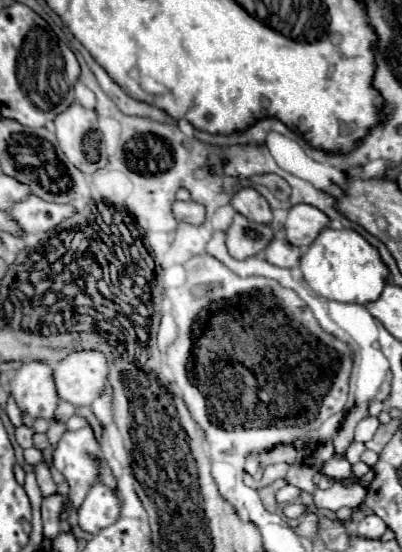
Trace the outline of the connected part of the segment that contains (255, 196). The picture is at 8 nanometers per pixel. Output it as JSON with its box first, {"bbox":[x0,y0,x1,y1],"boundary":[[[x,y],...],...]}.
{"bbox":[231,188,273,224],"boundary":[[[241,188],[233,198],[231,204],[239,214],[243,214],[249,222],[257,224],[273,224],[273,214],[267,200],[255,188]]]}

